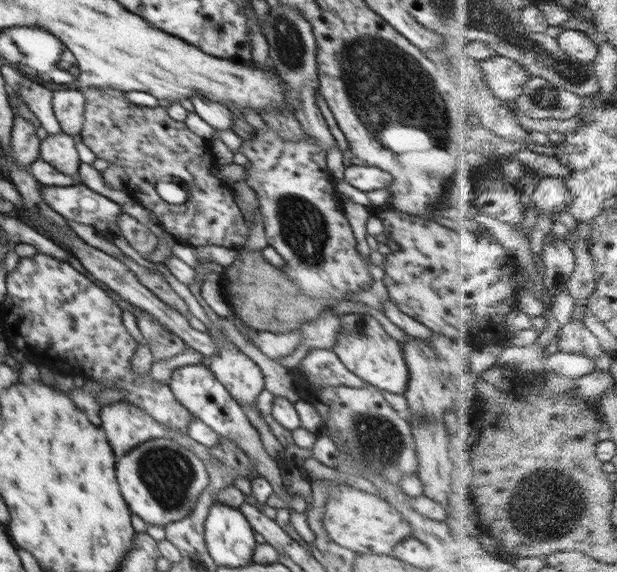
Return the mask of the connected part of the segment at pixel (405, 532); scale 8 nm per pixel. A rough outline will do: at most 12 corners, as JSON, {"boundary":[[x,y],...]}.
{"boundary":[[330,487],[323,527],[357,554],[388,554],[412,532],[385,498]]}

